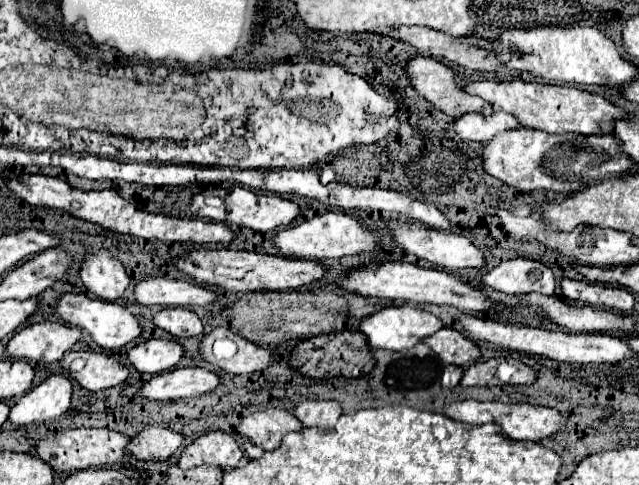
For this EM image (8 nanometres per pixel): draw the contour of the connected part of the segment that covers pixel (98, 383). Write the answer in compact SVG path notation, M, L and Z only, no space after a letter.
M83 351L85 367L79 371L79 383L87 391L101 391L121 385L129 377L129 369L113 355Z

